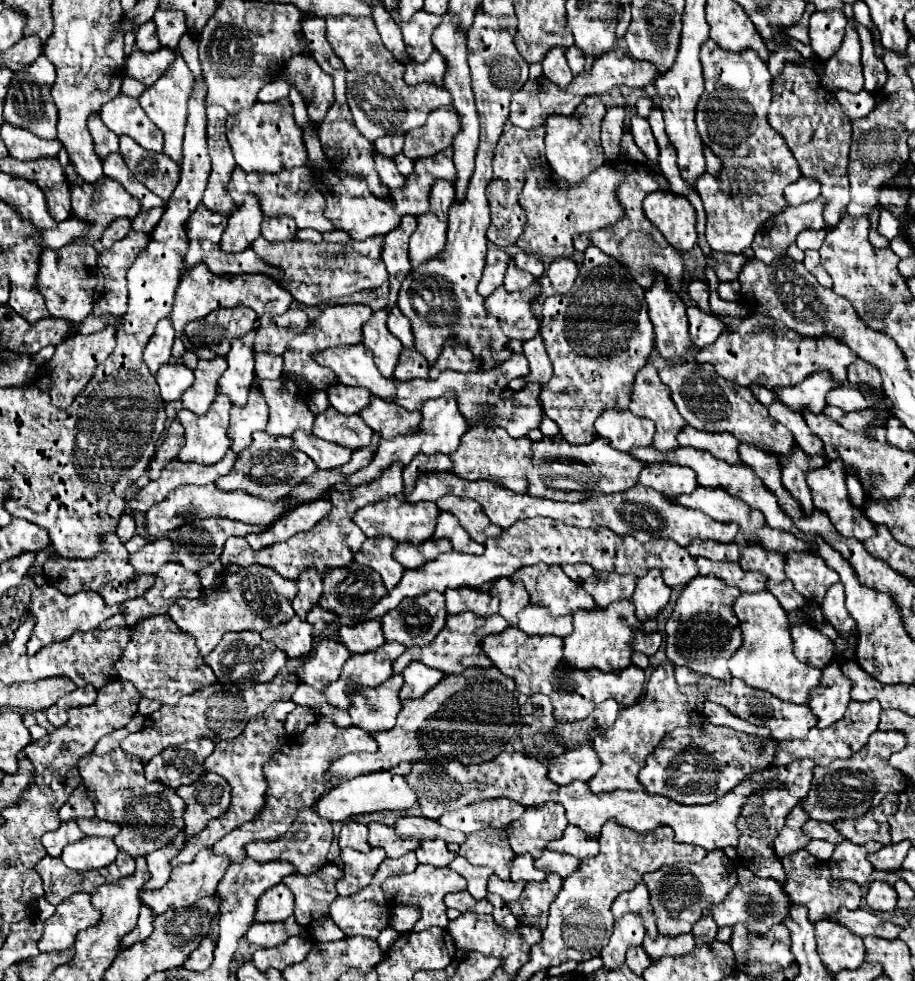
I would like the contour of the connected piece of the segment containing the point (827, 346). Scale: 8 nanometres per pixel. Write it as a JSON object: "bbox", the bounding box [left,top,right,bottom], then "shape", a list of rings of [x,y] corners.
{"bbox":[696,313,856,389],"shape":[[[752,313],[746,319],[722,319],[728,321],[728,325],[732,325],[732,333],[724,333],[724,337],[718,337],[712,345],[696,353],[696,361],[712,363],[716,373],[726,381],[732,381],[742,387],[758,383],[768,389],[774,389],[802,383],[814,373],[830,373],[838,381],[838,385],[848,383],[848,365],[856,359],[856,353],[852,353],[848,345],[832,341],[832,337],[800,337],[800,333],[790,331],[786,325],[780,325],[780,321],[772,321],[770,317],[758,313]]]}

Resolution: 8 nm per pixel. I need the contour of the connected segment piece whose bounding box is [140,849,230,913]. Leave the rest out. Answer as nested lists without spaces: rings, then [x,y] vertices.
[[[204,849],[204,853],[198,853],[196,859],[188,865],[180,865],[172,869],[170,881],[158,889],[158,891],[150,891],[150,893],[140,893],[142,901],[152,907],[156,913],[166,913],[170,909],[182,909],[182,907],[190,907],[194,905],[198,899],[208,897],[212,893],[216,893],[216,885],[220,883],[220,879],[224,877],[226,869],[228,869],[228,859],[226,857],[214,857],[210,853],[210,849]]]

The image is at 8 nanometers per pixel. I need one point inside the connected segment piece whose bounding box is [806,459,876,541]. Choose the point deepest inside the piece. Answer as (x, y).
(830, 495)

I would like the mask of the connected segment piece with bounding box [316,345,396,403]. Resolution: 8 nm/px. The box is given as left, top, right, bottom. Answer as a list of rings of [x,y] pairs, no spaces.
[[[346,345],[340,349],[326,349],[316,357],[320,365],[336,371],[340,381],[350,387],[364,387],[382,401],[394,403],[396,385],[392,379],[384,377],[374,363],[372,351],[364,345]]]

